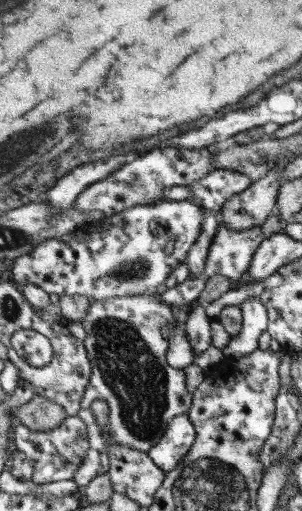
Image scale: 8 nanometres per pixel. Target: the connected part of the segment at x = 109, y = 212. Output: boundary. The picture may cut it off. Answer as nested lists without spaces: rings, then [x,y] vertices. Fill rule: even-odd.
[[[213,145],[199,150],[175,147],[153,149],[143,156],[138,156],[133,162],[126,163],[109,178],[88,187],[79,194],[75,206],[80,213],[101,211],[106,217],[112,217],[139,205],[157,203],[163,198],[166,189],[187,186],[218,170],[213,164],[213,149]]]

